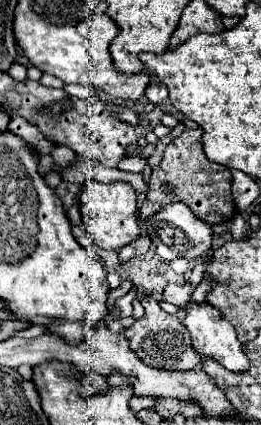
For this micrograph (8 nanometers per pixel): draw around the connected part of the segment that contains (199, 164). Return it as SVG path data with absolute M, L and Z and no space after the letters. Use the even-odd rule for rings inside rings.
M200 128L184 130L178 138L174 138L168 144L168 148L164 150L164 158L160 166L152 170L148 184L150 184L150 192L146 202L140 206L140 218L148 218L156 214L162 206L170 202L186 202L192 208L192 212L206 224L224 224L236 216L236 206L230 194L232 174L226 166L206 160ZM166 186L172 188L170 194L166 192Z

